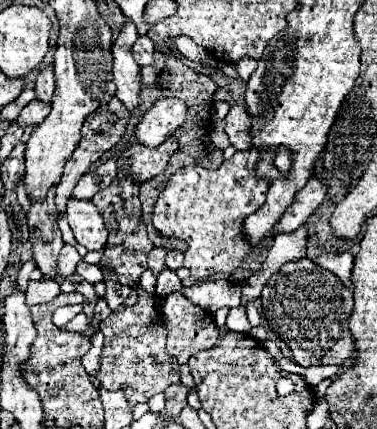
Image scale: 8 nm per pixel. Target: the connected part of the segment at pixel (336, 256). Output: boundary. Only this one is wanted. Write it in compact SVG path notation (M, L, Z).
M321 253L315 261L319 267L325 267L333 275L341 279L341 283L351 283L351 269L353 269L353 255L351 253Z

